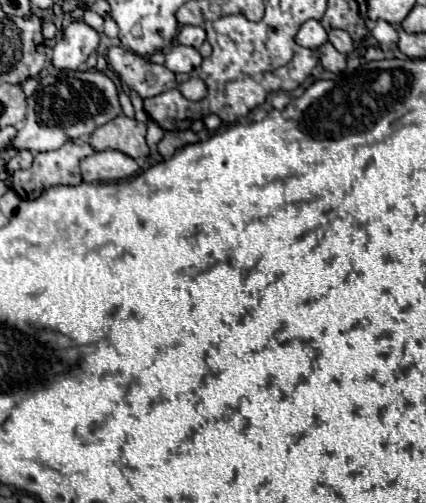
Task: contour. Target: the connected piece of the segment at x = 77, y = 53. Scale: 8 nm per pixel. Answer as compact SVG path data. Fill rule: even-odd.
M74 20L64 30L62 40L56 42L52 50L52 62L60 70L78 70L80 64L98 48L100 34L88 26L84 20Z

